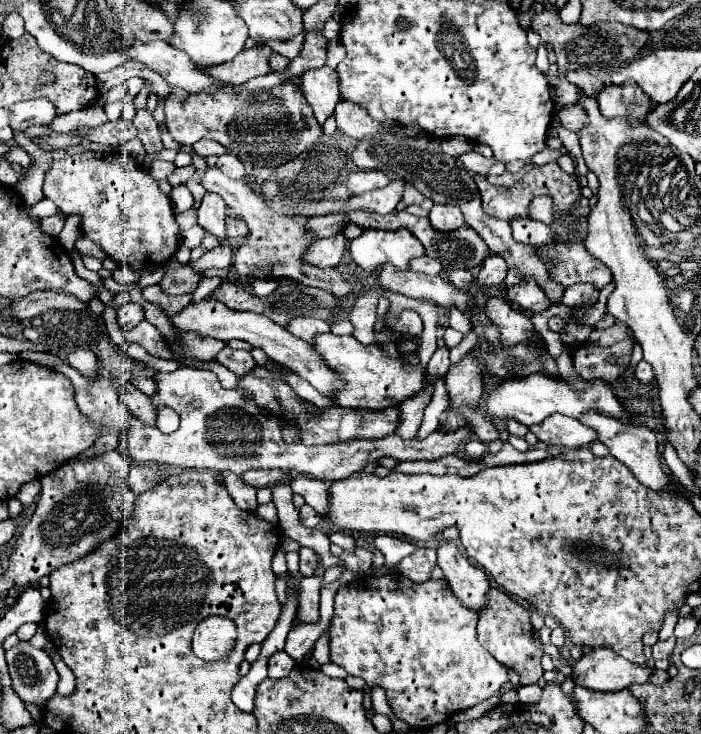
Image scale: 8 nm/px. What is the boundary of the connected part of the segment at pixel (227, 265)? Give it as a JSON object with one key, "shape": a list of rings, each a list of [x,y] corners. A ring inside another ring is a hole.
{"shape":[[[219,244],[215,246],[213,250],[207,250],[199,260],[195,262],[189,262],[195,270],[199,272],[205,272],[207,268],[213,272],[213,270],[229,270],[231,268],[233,250],[229,244]]]}

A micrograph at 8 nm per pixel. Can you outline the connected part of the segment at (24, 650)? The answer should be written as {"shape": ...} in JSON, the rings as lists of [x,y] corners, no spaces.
{"shape":[[[19,642],[5,652],[13,688],[23,702],[33,702],[39,708],[55,694],[59,674],[45,650],[33,648],[29,642]]]}

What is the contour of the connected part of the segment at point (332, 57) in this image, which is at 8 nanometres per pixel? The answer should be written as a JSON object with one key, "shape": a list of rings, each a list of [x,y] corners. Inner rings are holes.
{"shape":[[[339,38],[329,40],[329,50],[327,50],[327,62],[325,62],[325,66],[335,68],[343,58],[345,58],[345,46],[341,46],[341,40]]]}

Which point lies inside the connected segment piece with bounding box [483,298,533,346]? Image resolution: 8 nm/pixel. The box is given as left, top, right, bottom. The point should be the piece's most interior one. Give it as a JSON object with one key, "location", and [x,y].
{"location":[515,327]}

